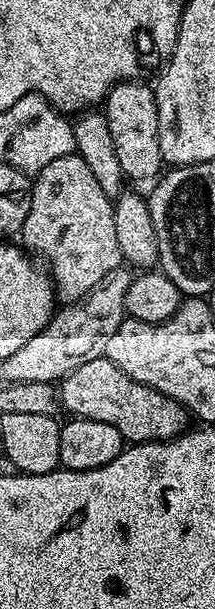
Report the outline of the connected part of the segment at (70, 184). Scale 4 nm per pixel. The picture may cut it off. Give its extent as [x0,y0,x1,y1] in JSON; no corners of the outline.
[21,151,123,305]

